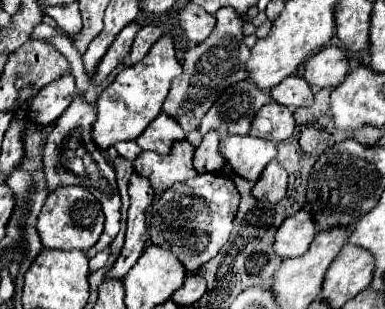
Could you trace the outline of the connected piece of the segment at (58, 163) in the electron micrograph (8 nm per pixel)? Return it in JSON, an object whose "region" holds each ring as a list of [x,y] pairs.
{"region":[[[77,93],[71,101],[71,105],[65,109],[65,113],[57,119],[51,133],[45,137],[45,177],[49,181],[49,193],[53,189],[65,187],[65,185],[81,185],[83,189],[89,189],[97,201],[101,201],[103,213],[105,213],[105,229],[99,237],[99,243],[87,251],[87,257],[95,257],[99,249],[105,249],[117,233],[119,233],[119,217],[121,217],[121,197],[117,191],[115,171],[113,165],[105,161],[103,153],[93,145],[91,141],[91,125],[95,121],[95,107],[93,103],[87,103],[81,93]]]}

